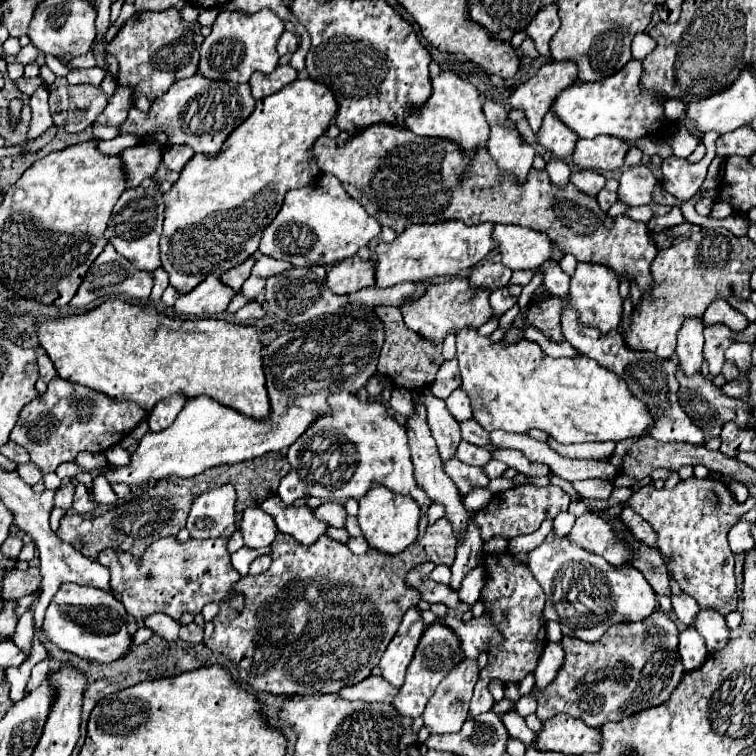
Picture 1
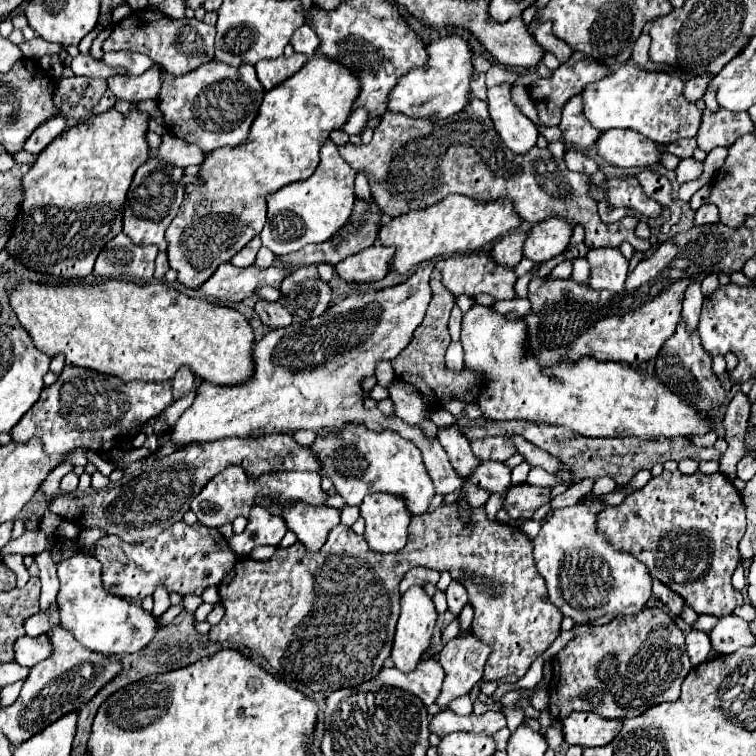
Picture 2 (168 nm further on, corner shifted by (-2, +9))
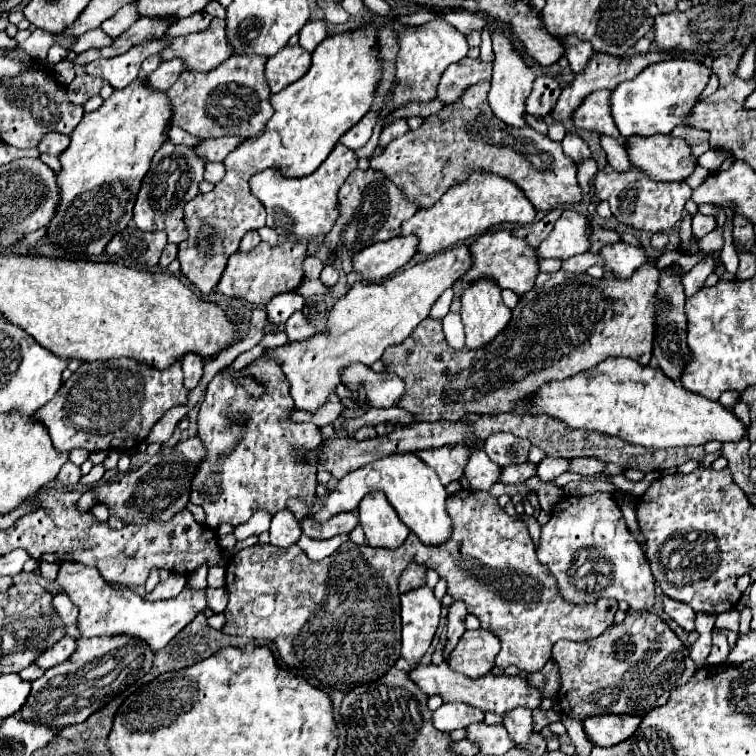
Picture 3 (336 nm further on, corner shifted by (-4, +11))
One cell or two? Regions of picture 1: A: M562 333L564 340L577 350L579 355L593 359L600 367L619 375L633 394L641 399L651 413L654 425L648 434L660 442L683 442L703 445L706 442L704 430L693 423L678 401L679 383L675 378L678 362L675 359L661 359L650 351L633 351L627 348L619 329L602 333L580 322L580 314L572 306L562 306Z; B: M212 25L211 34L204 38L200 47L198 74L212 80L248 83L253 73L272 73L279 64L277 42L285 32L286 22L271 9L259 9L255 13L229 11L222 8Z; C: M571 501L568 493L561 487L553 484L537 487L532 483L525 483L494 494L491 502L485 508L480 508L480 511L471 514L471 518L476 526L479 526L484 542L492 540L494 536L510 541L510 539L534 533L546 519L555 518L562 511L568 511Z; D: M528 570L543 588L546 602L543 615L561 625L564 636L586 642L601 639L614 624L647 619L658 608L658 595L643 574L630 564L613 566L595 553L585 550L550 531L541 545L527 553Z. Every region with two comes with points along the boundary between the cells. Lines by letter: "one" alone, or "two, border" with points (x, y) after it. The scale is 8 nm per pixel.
A: one
B: one
C: one
D: one

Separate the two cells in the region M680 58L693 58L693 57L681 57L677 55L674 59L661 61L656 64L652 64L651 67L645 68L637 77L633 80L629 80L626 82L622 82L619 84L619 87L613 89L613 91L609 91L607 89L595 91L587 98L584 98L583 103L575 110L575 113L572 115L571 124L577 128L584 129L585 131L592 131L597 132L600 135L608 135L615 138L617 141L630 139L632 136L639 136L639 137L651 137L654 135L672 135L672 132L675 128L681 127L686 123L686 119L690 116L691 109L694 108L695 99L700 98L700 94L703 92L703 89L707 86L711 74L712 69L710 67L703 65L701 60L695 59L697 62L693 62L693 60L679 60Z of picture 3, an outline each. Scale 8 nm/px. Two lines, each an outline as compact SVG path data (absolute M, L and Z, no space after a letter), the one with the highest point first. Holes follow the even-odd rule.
M677 55L674 57L674 59L661 61L656 64L652 64L651 67L645 68L637 77L635 77L633 80L629 80L626 82L622 82L619 84L619 87L616 87L612 91L612 98L611 98L611 115L613 116L613 119L615 121L615 124L617 125L617 128L621 134L622 140L630 139L632 136L639 136L639 137L651 137L654 135L672 135L672 132L675 128L681 127L686 123L686 119L690 116L691 109L694 108L695 105L695 99L700 98L700 94L703 92L703 89L707 86L711 74L712 69L710 67L703 65L701 60L695 59L697 62L693 62L693 60L679 60L680 58L693 58L693 57L681 57Z
M607 89L589 94L573 113L571 124L585 131L612 136L617 141L621 141L621 134L611 115L611 98L612 91Z

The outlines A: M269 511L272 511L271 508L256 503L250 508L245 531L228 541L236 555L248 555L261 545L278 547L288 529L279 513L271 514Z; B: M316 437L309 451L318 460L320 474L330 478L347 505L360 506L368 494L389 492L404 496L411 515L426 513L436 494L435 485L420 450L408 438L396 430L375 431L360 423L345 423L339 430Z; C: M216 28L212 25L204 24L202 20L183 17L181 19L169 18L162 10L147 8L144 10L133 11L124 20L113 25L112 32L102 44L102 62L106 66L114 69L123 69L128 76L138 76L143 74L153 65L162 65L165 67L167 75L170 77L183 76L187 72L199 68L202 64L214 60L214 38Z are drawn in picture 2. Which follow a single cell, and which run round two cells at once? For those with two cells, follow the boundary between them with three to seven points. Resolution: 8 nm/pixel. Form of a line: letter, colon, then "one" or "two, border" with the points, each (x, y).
A: one
B: one
C: two, border (104, 51), (120, 49), (138, 51), (146, 54), (155, 63)

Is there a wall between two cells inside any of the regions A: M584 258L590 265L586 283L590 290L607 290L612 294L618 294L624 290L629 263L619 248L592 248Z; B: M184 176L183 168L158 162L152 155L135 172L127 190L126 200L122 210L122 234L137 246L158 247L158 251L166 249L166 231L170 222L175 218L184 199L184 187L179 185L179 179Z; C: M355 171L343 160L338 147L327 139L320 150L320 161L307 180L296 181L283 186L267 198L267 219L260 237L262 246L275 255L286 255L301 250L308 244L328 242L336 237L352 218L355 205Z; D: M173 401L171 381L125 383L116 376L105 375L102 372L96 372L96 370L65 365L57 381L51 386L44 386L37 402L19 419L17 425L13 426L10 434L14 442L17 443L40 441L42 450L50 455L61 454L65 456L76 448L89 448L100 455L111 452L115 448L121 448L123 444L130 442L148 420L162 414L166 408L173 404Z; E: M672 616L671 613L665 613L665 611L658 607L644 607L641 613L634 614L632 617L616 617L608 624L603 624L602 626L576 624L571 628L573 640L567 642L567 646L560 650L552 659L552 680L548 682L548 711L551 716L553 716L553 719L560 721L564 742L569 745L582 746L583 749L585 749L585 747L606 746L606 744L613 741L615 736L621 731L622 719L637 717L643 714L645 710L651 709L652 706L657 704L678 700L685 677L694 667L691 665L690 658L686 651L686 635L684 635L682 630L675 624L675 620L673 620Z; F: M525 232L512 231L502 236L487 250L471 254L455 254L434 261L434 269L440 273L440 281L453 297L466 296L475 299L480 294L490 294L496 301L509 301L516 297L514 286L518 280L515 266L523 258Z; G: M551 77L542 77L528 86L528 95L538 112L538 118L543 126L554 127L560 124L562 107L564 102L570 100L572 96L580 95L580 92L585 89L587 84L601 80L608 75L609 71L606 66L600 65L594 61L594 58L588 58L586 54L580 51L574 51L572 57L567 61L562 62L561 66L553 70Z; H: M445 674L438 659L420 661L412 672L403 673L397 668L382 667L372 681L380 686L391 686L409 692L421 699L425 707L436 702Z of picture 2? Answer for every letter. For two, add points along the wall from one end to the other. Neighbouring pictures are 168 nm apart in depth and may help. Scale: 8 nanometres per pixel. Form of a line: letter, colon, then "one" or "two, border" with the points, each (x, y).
A: one
B: one
C: one
D: one
E: two, border (621, 719), (603, 717), (589, 711), (575, 710), (571, 711), (560, 721)
F: two, border (488, 248), (490, 257), (498, 265), (513, 269)
G: one
H: one

